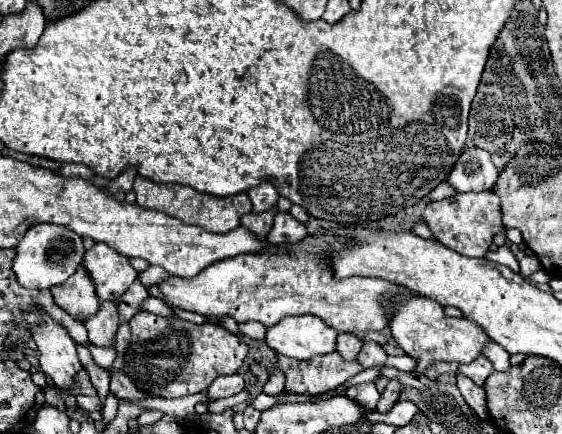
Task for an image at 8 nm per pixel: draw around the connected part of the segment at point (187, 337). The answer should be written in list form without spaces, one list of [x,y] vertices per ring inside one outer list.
[[[138,312],[128,324],[132,338],[124,352],[124,372],[134,380],[138,390],[148,396],[178,398],[206,392],[214,378],[236,374],[248,354],[246,344],[216,324],[194,324],[150,312]]]

